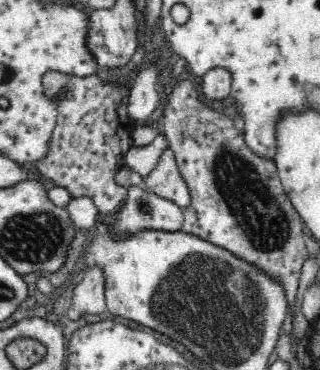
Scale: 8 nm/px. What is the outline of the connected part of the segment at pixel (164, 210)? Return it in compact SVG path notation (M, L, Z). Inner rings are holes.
M131 184L125 206L115 213L118 224L126 230L181 231L185 210L151 192Z

